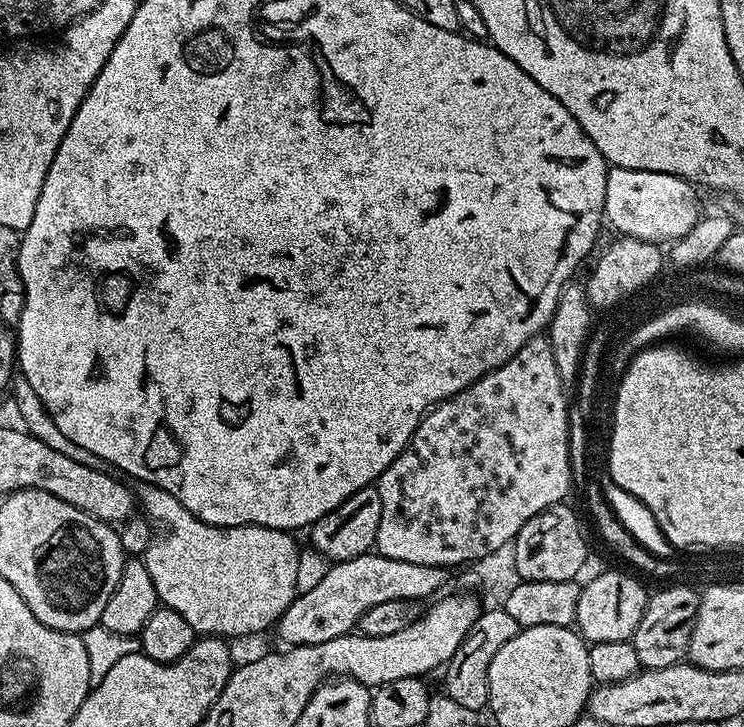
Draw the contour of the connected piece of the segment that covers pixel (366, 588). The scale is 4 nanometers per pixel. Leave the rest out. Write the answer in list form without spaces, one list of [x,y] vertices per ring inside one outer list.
[[[379,554],[337,560],[329,567],[326,578],[314,586],[314,590],[299,593],[292,605],[282,613],[278,621],[280,636],[288,646],[330,642],[330,638],[347,636],[357,627],[362,614],[366,614],[372,606],[394,599],[427,601],[441,591],[439,588],[447,582],[448,575],[447,568],[398,562]]]

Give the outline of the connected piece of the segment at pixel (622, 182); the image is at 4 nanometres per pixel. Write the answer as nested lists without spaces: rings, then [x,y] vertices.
[[[612,166],[606,178],[604,214],[607,223],[612,223],[620,236],[649,240],[651,244],[671,242],[685,236],[699,222],[702,209],[696,201],[696,192],[693,185],[674,174]]]

